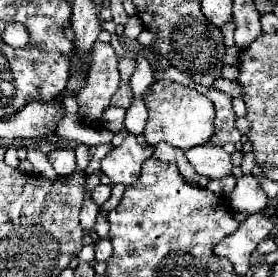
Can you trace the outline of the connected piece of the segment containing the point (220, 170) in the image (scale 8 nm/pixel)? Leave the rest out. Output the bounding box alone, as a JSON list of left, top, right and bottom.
[187,146,231,178]

